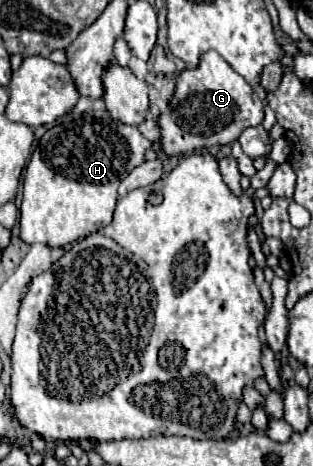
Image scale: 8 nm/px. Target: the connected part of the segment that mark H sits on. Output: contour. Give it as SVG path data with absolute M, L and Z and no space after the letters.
M67 114L53 128L49 128L39 140L23 178L23 200L21 200L21 222L19 236L27 244L47 244L47 246L65 246L75 240L81 240L99 228L105 228L113 220L117 204L119 182L135 168L145 162L145 152L153 146L137 126L127 126L121 122L105 118L95 118L91 114L73 116Z

